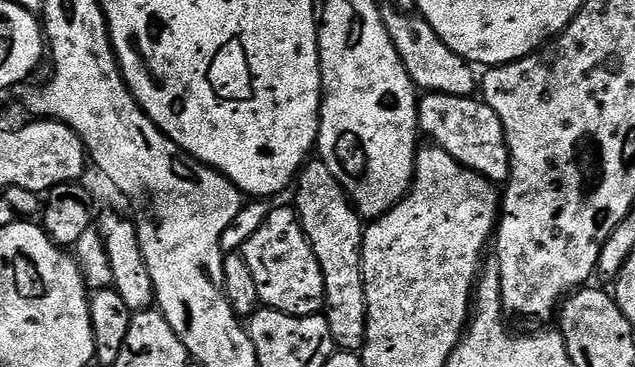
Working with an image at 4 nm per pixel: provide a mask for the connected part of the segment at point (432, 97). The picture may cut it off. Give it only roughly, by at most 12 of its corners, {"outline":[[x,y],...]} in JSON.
{"outline":[[425,93],[417,125],[494,185],[509,181],[503,121],[477,97]]}

